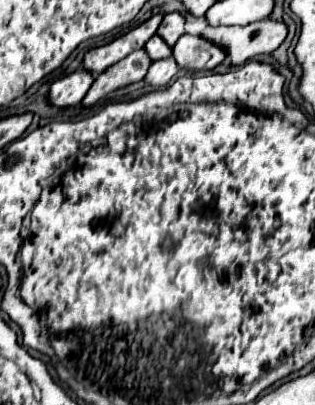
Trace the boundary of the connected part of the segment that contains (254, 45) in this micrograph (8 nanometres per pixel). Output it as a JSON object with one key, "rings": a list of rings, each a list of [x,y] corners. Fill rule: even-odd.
{"rings":[[[259,20],[247,26],[207,26],[201,36],[225,46],[231,64],[239,66],[259,54],[277,50],[287,36],[287,26],[279,20]]]}

